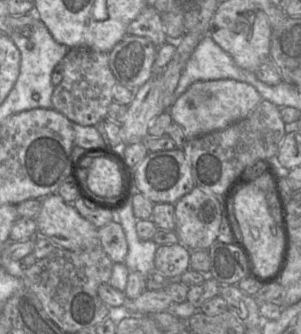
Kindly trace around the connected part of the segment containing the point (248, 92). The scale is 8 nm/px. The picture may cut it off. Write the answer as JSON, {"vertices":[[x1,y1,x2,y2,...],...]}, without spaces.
{"vertices":[[233,79,197,81,173,102,169,113,172,121,183,128,188,141,189,138,223,130,246,118,262,100,259,92,245,82]]}

